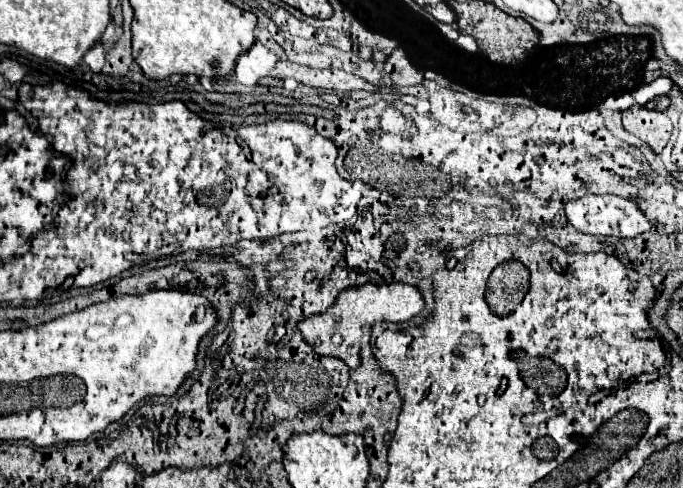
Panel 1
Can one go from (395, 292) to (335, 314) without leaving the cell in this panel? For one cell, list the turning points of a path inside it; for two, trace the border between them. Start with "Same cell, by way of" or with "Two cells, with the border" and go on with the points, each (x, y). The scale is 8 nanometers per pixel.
Same cell, by way of (386, 299), (337, 312)

